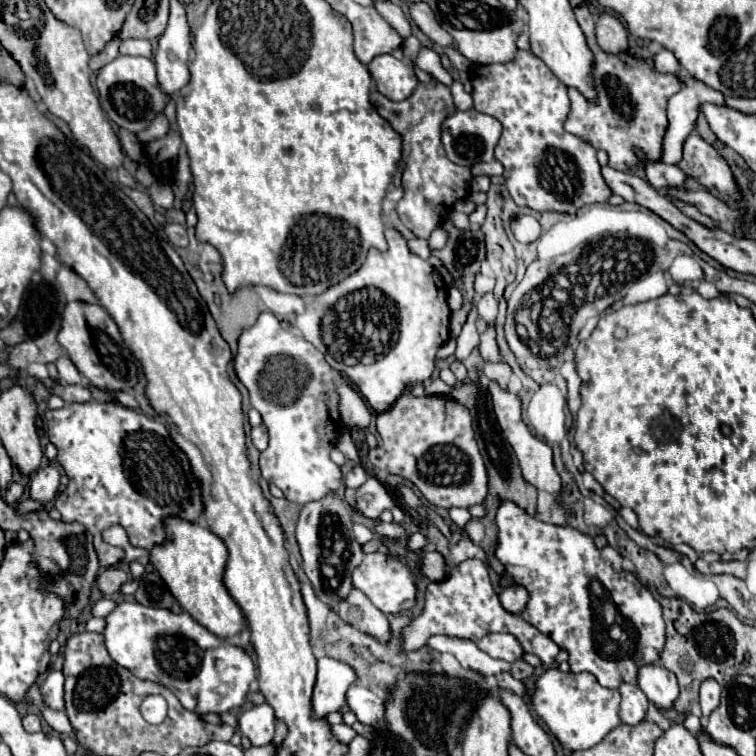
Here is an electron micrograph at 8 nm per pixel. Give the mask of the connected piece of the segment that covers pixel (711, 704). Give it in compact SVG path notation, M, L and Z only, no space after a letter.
M704 680L700 688L700 708L704 716L710 716L720 706L720 684L716 680Z

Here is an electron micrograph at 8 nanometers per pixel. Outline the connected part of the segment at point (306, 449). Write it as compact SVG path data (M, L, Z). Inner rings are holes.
M262 312L260 318L252 328L246 328L238 338L238 352L234 356L234 372L238 380L248 388L250 404L256 408L262 416L262 422L268 428L268 448L260 452L260 472L268 482L274 482L282 492L284 498L296 504L306 504L312 500L320 500L326 496L326 492L336 490L342 486L342 472L332 462L330 452L336 448L340 428L336 424L336 408L330 406L330 402L338 404L338 398L332 400L330 396L338 396L336 388L340 384L340 374L330 368L330 364L324 360L324 354L320 354L310 342L306 342L302 336L296 336L288 330L284 330L278 322L278 318L272 312ZM272 360L286 360L292 362L296 368L294 376L282 376L282 372L274 372Z

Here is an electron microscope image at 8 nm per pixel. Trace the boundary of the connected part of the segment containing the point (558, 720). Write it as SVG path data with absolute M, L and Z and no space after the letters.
M556 668L546 670L538 682L532 696L532 706L536 714L544 720L548 730L558 738L566 750L584 750L596 746L612 728L620 724L618 718L620 692L598 684L598 680L588 672L560 672Z

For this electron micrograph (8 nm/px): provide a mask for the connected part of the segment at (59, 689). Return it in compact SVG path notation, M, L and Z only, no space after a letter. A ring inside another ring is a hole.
M50 672L40 688L42 700L52 710L64 710L64 676L62 672Z

